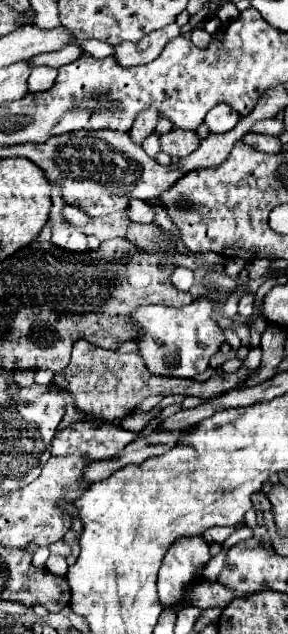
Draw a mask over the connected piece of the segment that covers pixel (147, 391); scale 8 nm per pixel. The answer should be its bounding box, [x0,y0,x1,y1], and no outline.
[54,340,262,422]

